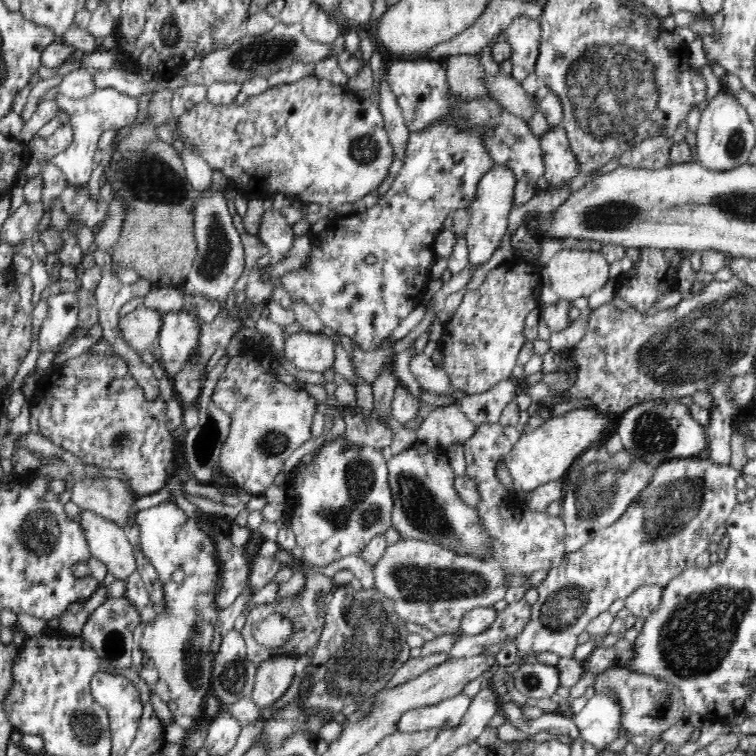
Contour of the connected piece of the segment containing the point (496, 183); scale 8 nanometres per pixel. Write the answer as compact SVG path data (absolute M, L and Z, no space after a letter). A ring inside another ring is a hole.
M495 163L478 183L474 200L468 208L471 216L470 224L463 236L466 238L469 266L476 268L476 266L481 267L486 264L492 258L494 250L500 246L500 240L508 228L508 216L510 216L510 208L513 206L516 181L513 170L510 170L508 166L502 166L501 163Z

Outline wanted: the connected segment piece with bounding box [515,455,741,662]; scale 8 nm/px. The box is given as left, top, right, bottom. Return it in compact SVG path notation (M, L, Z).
M704 455L691 456L690 458L675 459L668 461L668 464L662 463L658 465L651 482L647 484L646 489L640 492L640 495L635 498L635 502L631 503L626 510L626 513L615 523L608 528L598 531L590 542L588 542L583 548L572 553L566 554L562 560L560 566L556 566L549 571L546 578L537 586L538 600L531 606L531 618L530 622L526 624L523 632L517 637L515 645L517 646L518 658L526 658L525 662L533 662L534 654L538 652L554 652L560 657L573 658L573 652L578 645L577 639L580 634L587 630L587 624L590 623L595 617L598 617L602 612L606 612L610 608L610 604L614 600L625 600L626 596L632 594L636 588L640 586L666 586L667 582L670 582L672 578L680 575L685 569L695 566L696 558L698 555L709 550L710 543L712 542L712 536L716 529L722 525L725 525L730 518L730 514L733 514L734 508L738 504L736 489L736 478L740 476L740 471L733 468L731 465L720 465L713 463L709 458Z

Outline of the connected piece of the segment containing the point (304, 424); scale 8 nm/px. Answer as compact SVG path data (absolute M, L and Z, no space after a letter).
M256 336L256 340L250 339L243 342L240 352L232 354L228 367L222 370L222 376L214 386L212 400L230 417L231 423L222 445L219 456L219 470L234 480L240 489L256 495L263 495L273 484L276 474L282 472L284 461L296 448L300 448L304 442L311 438L312 418L316 414L316 399L305 389L298 389L295 385L286 385L276 379L276 374L260 368L258 362L261 358L270 358L272 355L272 343L270 340Z

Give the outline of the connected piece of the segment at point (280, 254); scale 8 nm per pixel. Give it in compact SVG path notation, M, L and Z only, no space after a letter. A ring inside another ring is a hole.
M264 210L258 228L258 238L268 248L269 262L276 264L280 262L280 258L284 258L290 252L295 234L292 226L279 211Z

